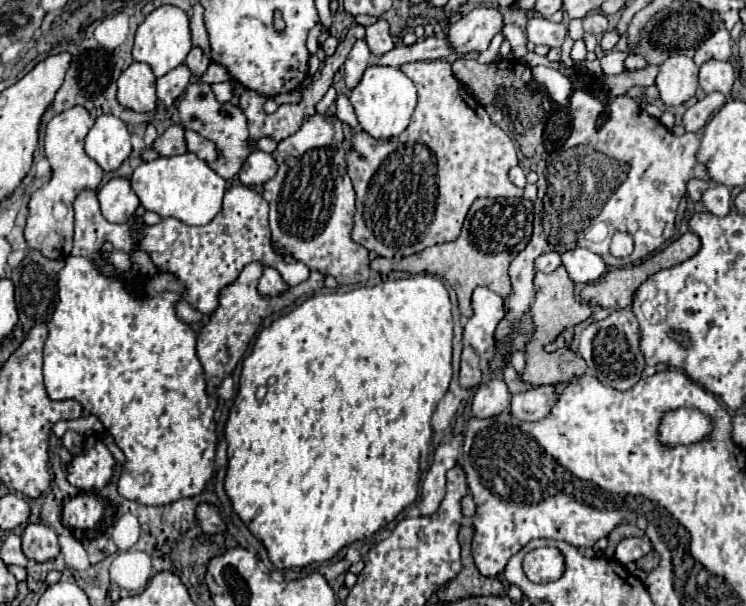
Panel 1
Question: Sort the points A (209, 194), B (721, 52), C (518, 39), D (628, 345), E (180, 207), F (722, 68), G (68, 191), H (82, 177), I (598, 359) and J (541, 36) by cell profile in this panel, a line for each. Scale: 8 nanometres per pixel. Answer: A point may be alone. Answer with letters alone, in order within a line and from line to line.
A E
B
C
D I
F
G H
J

